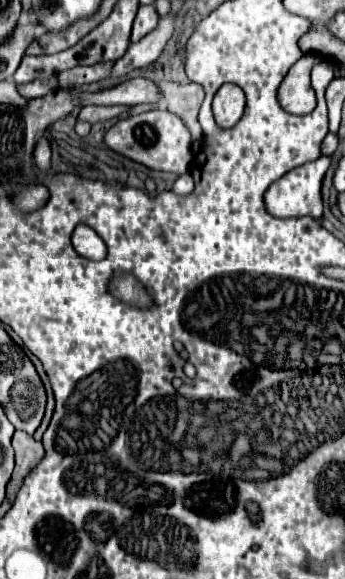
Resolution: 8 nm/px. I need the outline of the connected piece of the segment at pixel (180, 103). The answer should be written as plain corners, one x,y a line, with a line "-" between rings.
162,83
162,97
166,103
166,109
170,109
170,113
178,115
186,127
192,133
192,141
198,141
202,137
200,125
198,125
198,109
204,101
204,89
198,83

